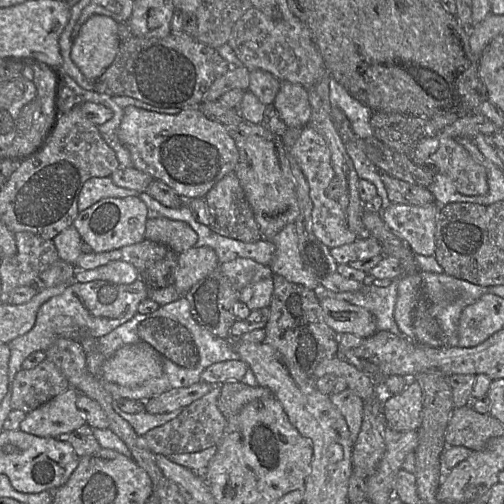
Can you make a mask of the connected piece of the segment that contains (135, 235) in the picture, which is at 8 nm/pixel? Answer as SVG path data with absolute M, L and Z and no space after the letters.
M139 195L125 198L103 198L79 212L73 222L73 227L78 231L87 248L100 253L136 244L145 239L147 219L147 207Z

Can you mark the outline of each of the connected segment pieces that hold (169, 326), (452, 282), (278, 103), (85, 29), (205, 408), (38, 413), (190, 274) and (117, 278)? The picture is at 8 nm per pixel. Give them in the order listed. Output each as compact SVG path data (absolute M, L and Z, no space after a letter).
M154 318L137 327L140 342L152 346L168 360L184 368L194 368L199 361L197 346L190 332L170 318Z
M415 254L420 272L413 275L403 275L393 279L387 287L365 286L355 292L332 292L320 285L315 289L319 302L323 298L344 300L350 304L367 309L375 318L377 331L388 331L395 335L403 335L415 341L413 330L414 313L420 303L427 303L428 313L434 317L446 338L446 345L456 346L459 320L465 307L476 302L488 292L488 287L475 285L465 280L449 276L438 264L435 256Z
M280 81L273 107L288 128L304 127L310 120L308 93L300 84Z
M93 15L80 26L70 58L87 79L96 80L112 64L118 47L118 23L111 17Z
M213 385L207 394L183 408L175 419L143 435L143 440L150 451L169 458L173 454L195 453L216 446L227 424L227 419L217 406L220 390L220 385Z
M69 387L50 401L27 413L19 430L40 437L64 439L86 423L84 414L77 408L78 392Z
M207 246L192 247L178 254L173 286L184 296L198 281L219 266L216 252Z
M114 261L92 270L77 270L74 280L78 283L103 280L114 284L132 284L138 278L139 273L133 265Z

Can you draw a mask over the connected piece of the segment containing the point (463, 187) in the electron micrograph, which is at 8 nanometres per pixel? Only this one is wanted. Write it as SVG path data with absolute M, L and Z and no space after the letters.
M437 134L422 138L415 149L413 162L421 166L435 166L436 172L453 180L462 195L481 196L488 192L486 169L451 137Z

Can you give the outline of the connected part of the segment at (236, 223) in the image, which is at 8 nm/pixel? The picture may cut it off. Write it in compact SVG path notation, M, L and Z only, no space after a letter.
M235 173L227 174L218 181L205 195L204 200L210 214L209 227L217 234L250 243L261 239L258 224L251 206Z

